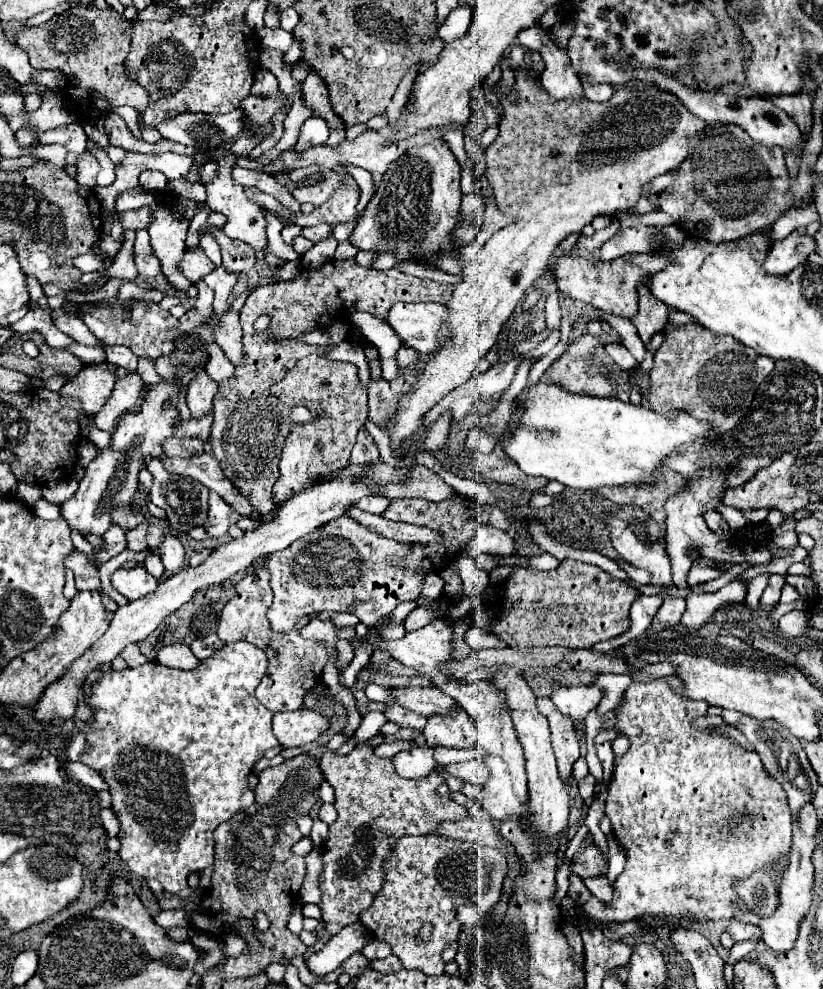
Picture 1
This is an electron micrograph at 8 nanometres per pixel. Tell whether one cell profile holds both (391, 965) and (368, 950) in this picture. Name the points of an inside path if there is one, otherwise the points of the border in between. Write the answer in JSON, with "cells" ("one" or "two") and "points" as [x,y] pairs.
{"cells":"two","points":[[369,962],[372,962],[372,960],[380,960],[380,958],[386,958],[386,956],[392,955]]}

